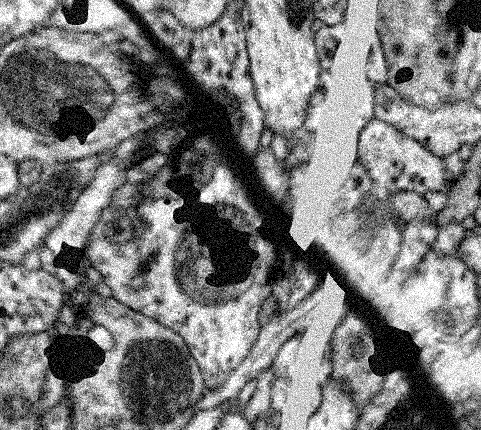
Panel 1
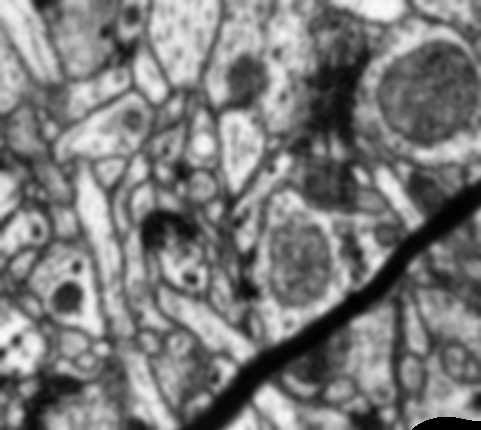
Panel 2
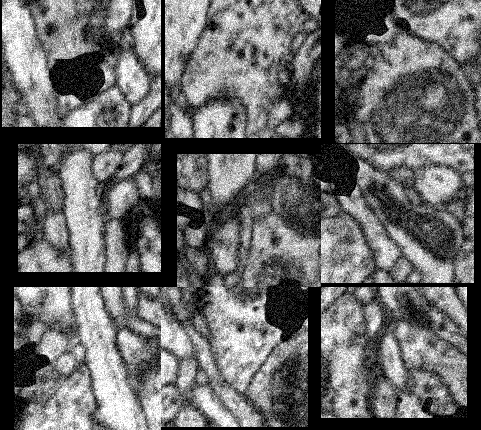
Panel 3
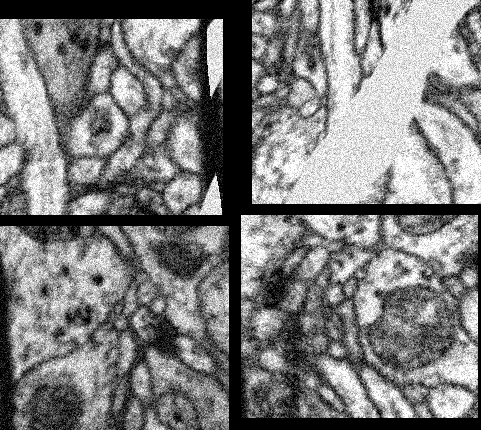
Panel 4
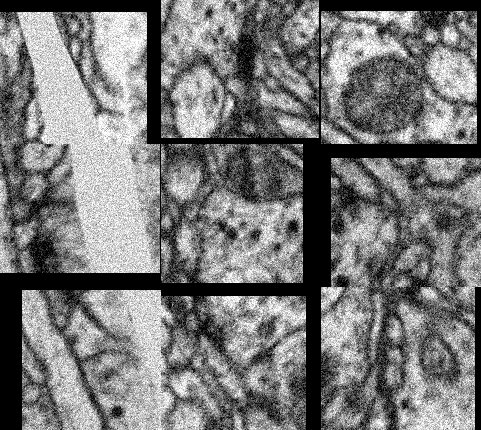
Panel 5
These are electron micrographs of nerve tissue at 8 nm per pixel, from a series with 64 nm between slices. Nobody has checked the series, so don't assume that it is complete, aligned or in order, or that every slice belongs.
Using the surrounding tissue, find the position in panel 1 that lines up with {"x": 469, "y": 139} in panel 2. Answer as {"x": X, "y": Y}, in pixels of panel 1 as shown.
{"x": 12, "y": 133}

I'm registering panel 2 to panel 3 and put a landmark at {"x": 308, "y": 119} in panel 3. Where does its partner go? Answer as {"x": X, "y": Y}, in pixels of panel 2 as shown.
{"x": 327, "y": 108}

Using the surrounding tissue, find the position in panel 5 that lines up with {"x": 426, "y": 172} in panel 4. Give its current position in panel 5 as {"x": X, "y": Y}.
{"x": 94, "y": 427}

